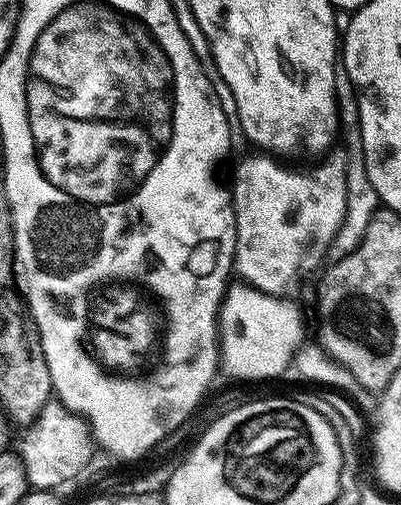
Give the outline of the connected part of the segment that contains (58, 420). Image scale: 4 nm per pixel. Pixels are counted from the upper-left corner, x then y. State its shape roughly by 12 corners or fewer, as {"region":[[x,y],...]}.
{"region":[[47,402],[17,453],[34,489],[91,462],[87,419]]}

